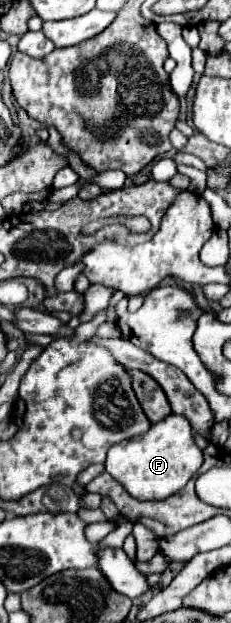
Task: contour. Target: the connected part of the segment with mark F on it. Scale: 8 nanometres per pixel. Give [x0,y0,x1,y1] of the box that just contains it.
[105,414,203,500]

